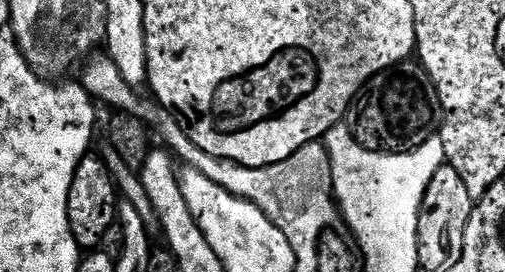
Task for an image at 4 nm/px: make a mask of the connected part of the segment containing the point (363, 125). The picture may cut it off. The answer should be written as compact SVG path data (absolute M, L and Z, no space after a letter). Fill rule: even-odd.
M408 60L381 71L364 84L351 103L349 125L355 141L367 150L377 150L384 154L405 154L425 144L425 140L436 133L440 114L435 81L418 61Z

